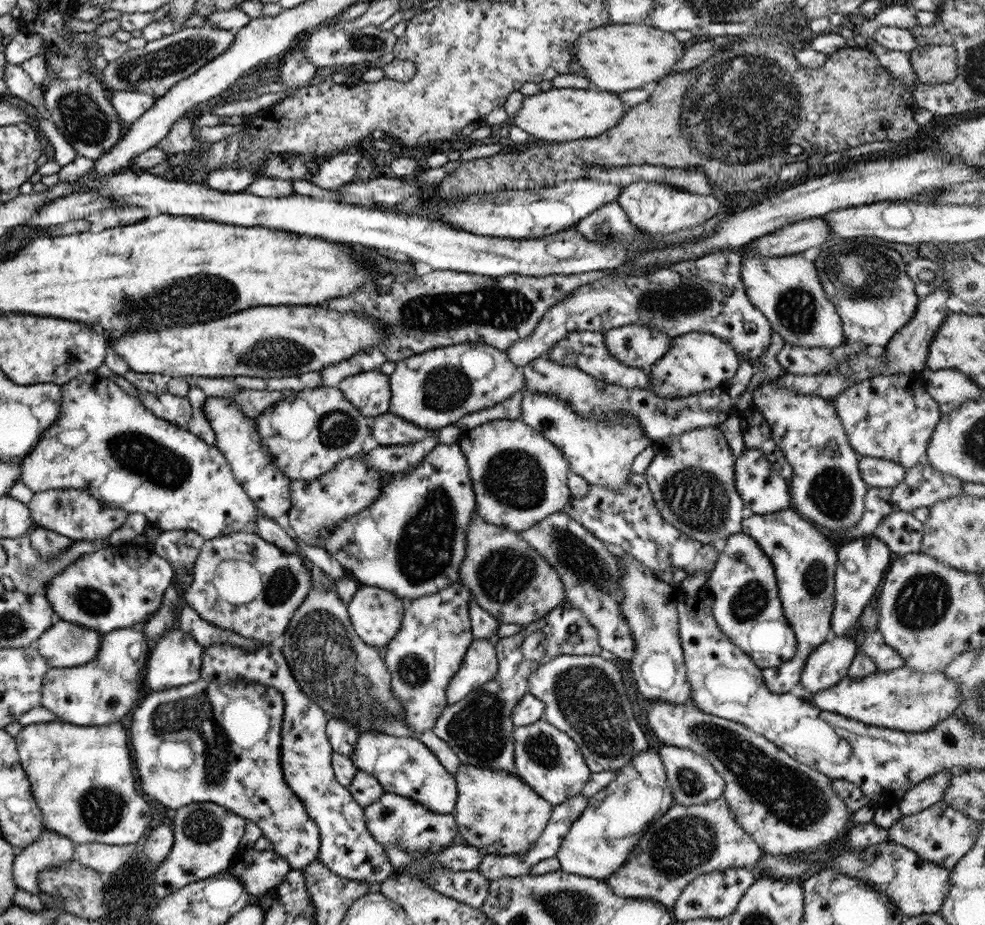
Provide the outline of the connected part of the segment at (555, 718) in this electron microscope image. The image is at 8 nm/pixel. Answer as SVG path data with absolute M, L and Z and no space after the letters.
M557 654L528 674L527 688L543 702L544 721L575 742L590 772L616 771L639 752L648 750L647 740L633 719L621 675L603 657Z

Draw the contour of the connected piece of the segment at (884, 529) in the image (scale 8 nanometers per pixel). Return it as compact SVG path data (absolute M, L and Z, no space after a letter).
M891 511L872 530L894 556L919 553L922 535L922 522L915 520L911 513Z

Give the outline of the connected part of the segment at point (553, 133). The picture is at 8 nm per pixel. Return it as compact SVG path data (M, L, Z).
M557 88L539 91L534 96L523 96L521 108L512 117L512 123L539 140L569 142L581 138L593 138L609 130L624 115L623 102L615 93L597 91L593 88L575 90Z

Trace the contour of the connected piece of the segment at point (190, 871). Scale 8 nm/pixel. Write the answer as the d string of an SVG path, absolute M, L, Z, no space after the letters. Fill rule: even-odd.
M212 802L191 803L177 808L170 827L173 844L161 864L157 864L157 886L153 888L155 896L161 899L187 884L227 870L246 821Z

